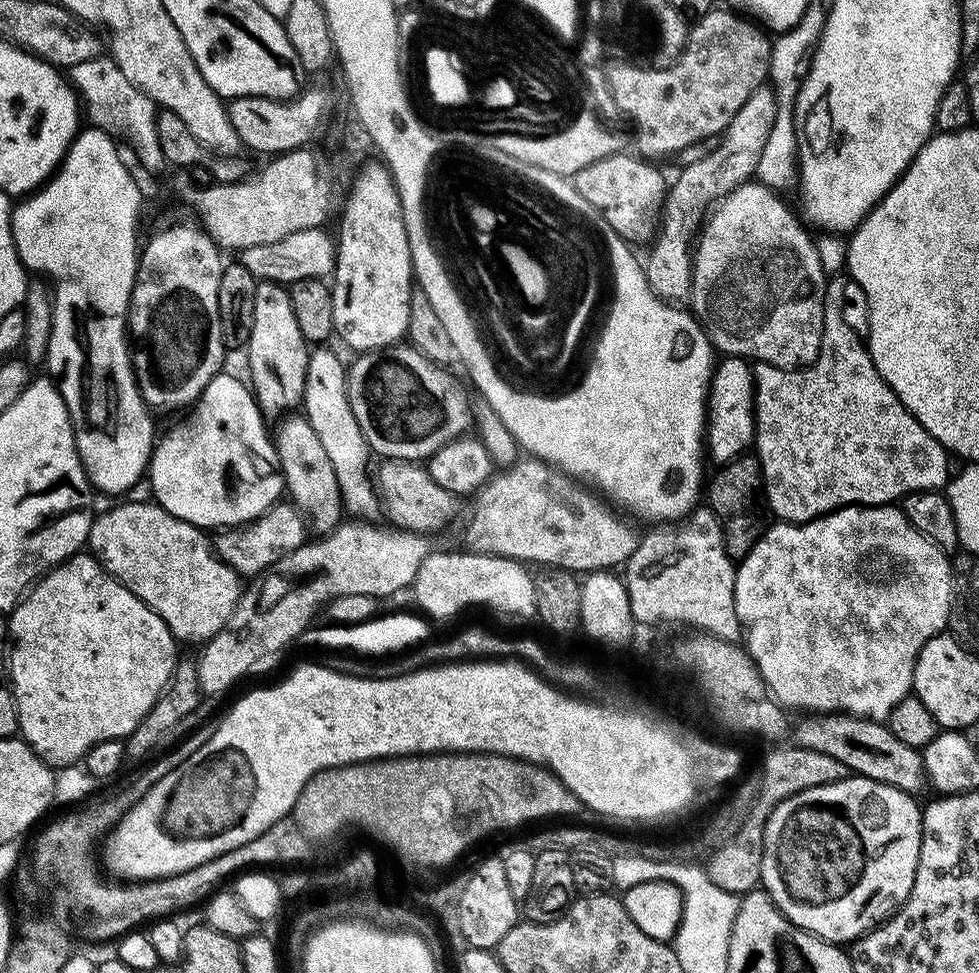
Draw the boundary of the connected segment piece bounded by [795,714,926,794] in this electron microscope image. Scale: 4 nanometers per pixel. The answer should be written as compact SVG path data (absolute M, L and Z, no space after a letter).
M824 714L819 718L804 718L796 728L795 743L802 748L830 754L830 758L838 758L838 762L846 765L849 773L889 784L906 793L920 794L924 784L926 788L921 753L898 742L887 723L879 720L864 720L860 716L847 714Z

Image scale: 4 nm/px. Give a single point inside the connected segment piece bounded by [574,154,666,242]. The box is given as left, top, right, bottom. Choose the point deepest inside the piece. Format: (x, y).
(609, 184)

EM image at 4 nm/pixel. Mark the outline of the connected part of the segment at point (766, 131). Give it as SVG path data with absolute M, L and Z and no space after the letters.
M767 83L760 84L731 119L727 130L721 133L718 148L707 158L683 167L673 186L671 183L662 202L662 235L655 240L647 260L644 260L647 284L665 303L680 304L682 300L689 299L692 291L693 240L698 225L710 205L755 177L763 147L770 138L771 127L777 117L777 106L775 89Z

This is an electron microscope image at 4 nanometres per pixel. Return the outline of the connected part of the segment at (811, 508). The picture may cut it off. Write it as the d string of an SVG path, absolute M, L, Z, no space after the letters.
M832 278L827 281L827 292L824 297L824 333L820 343L820 356L814 363L806 368L789 370L787 368L775 368L769 364L757 363L754 368L756 378L756 439L754 441L754 455L760 461L760 472L764 475L764 494L767 503L772 504L776 512L781 512L784 518L812 518L817 514L834 512L845 506L888 506L893 502L903 501L911 492L934 492L943 489L949 483L948 472L949 453L939 444L927 430L920 425L918 418L902 406L898 394L890 390L890 386L878 374L878 370L872 361L872 355L868 353L865 341L843 320L844 308L840 305L839 296L844 292L844 284L840 278Z

